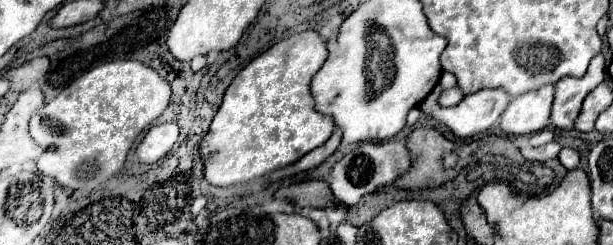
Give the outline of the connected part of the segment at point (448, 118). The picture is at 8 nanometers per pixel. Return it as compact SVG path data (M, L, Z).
M436 86L421 104L421 110L429 110L435 119L441 120L457 138L471 138L479 132L489 130L509 104L509 94L505 90L487 88L465 96L457 106L439 108L435 102L438 91L440 87Z

